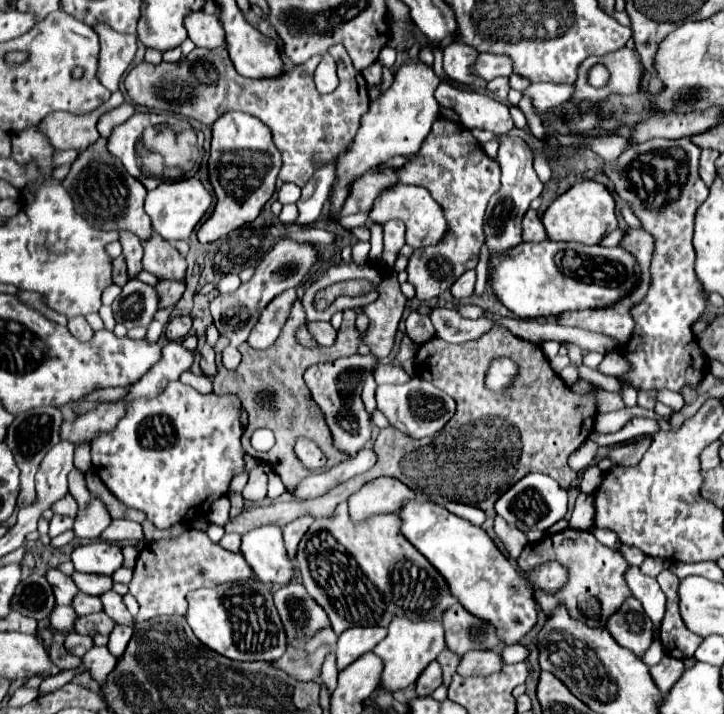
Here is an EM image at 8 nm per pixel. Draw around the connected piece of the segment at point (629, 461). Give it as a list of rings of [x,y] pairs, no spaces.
[[[627,443],[627,445],[619,445],[619,447],[611,447],[609,459],[613,459],[613,463],[617,463],[617,465],[635,465],[635,463],[639,463],[639,459],[643,457],[645,451],[647,451],[645,443]]]

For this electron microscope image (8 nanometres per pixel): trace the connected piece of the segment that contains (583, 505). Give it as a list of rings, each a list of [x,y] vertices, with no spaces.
[[[581,493],[581,495],[577,497],[575,509],[573,509],[573,513],[571,513],[569,527],[571,527],[571,529],[579,529],[579,531],[591,531],[591,529],[593,529],[593,517],[595,517],[593,495]]]

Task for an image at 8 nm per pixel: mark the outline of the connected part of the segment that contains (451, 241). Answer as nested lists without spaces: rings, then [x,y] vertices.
[[[439,117],[419,153],[409,157],[409,163],[399,169],[399,179],[405,185],[425,187],[445,211],[449,223],[449,235],[443,243],[427,249],[417,249],[407,265],[409,283],[415,287],[415,297],[427,303],[447,291],[459,275],[467,269],[475,269],[479,263],[479,251],[483,245],[483,215],[485,207],[501,187],[501,169],[495,159],[489,159],[479,141],[461,123]]]

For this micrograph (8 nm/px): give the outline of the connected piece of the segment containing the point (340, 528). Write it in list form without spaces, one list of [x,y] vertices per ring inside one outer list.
[[[341,503],[329,519],[315,519],[311,529],[303,535],[295,563],[301,571],[303,585],[309,595],[327,611],[331,627],[337,635],[351,627],[387,627],[399,613],[413,621],[439,621],[457,599],[451,595],[447,581],[439,571],[401,535],[399,515],[373,515],[361,523],[349,519],[347,503]]]

